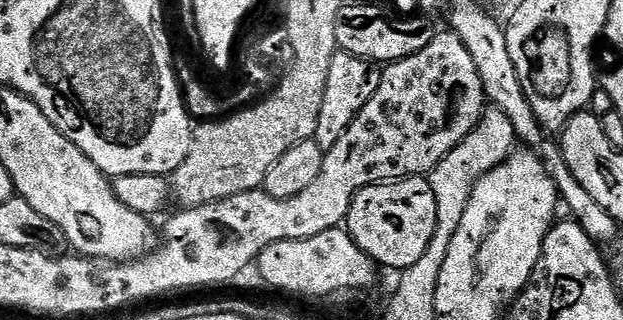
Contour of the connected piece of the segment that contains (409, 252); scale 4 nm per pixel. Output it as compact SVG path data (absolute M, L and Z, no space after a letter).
M423 176L365 187L353 200L345 223L351 239L380 267L388 266L394 272L407 270L421 260L436 228L437 200L433 200L430 181Z

